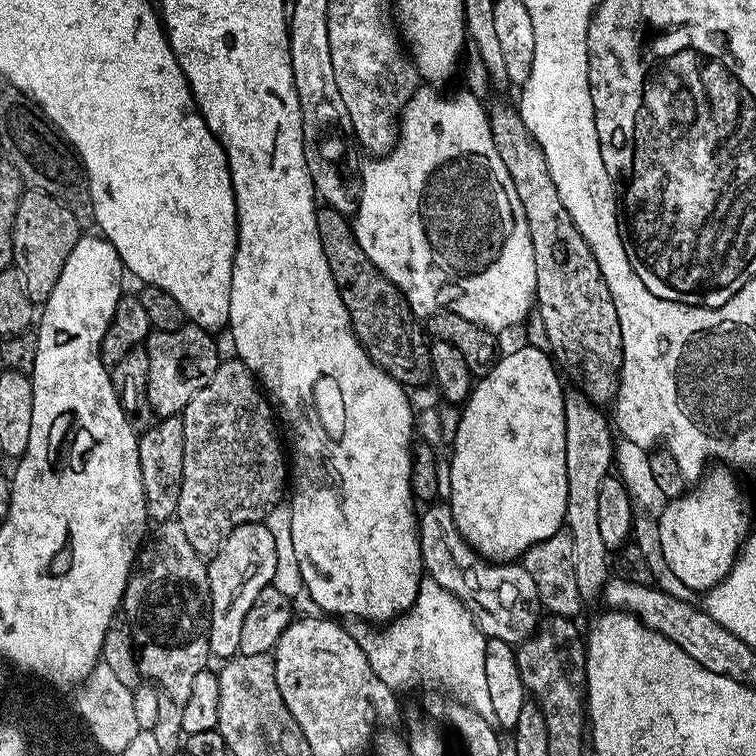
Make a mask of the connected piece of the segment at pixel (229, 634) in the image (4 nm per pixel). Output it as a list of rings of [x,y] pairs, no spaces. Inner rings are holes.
[[[261,522],[261,523],[258,523],[258,524],[243,524],[243,525],[242,525],[242,526],[238,526],[238,530],[234,530],[234,531],[233,531],[233,532],[232,532],[232,533],[230,533],[230,534],[229,534],[229,535],[228,535],[228,537],[227,537],[227,538],[226,538],[226,539],[225,539],[225,540],[224,540],[224,542],[223,542],[223,544],[221,544],[221,545],[220,545],[220,549],[218,549],[218,550],[217,550],[217,552],[216,552],[216,553],[215,553],[215,554],[214,554],[214,555],[213,555],[213,556],[212,556],[212,557],[211,557],[211,559],[209,559],[209,560],[208,560],[208,561],[207,561],[207,566],[208,566],[208,581],[209,581],[209,582],[210,582],[210,590],[211,590],[211,591],[212,591],[212,602],[211,602],[211,605],[210,605],[210,628],[211,628],[211,631],[212,631],[212,632],[213,632],[213,633],[214,633],[214,640],[215,640],[215,643],[216,643],[216,640],[217,640],[217,642],[218,642],[218,643],[220,643],[220,644],[232,644],[232,645],[235,645],[235,644],[236,644],[236,643],[237,643],[237,641],[239,641],[239,638],[240,638],[240,629],[239,629],[239,626],[240,626],[240,622],[241,622],[241,620],[243,620],[243,619],[244,619],[244,616],[245,616],[245,614],[247,614],[247,613],[248,613],[248,611],[249,611],[249,610],[250,610],[250,606],[251,606],[251,605],[252,605],[252,601],[253,601],[253,600],[256,600],[256,599],[258,599],[258,597],[259,597],[259,596],[260,596],[260,592],[261,592],[261,590],[263,590],[263,588],[266,588],[266,587],[269,587],[269,585],[271,585],[271,582],[272,582],[272,579],[273,579],[273,578],[274,578],[274,566],[275,566],[275,565],[276,565],[276,551],[275,551],[275,550],[274,550],[274,537],[273,537],[273,536],[272,536],[272,535],[271,535],[271,534],[270,534],[270,530],[269,530],[269,529],[268,529],[268,526],[267,526],[267,523],[264,523],[264,522]],[[247,580],[248,580],[248,597],[247,597],[247,598],[246,598],[246,597],[244,597],[244,596],[240,596],[240,597],[238,597],[238,598],[237,598],[237,600],[236,600],[236,595],[238,595],[238,594],[239,594],[239,592],[240,592],[240,591],[242,591],[242,590],[243,590],[243,588],[244,588],[244,583],[246,583],[246,582],[247,582]],[[235,600],[236,600],[236,604],[237,604],[237,608],[232,608],[232,603],[234,603],[234,602],[235,602]]]

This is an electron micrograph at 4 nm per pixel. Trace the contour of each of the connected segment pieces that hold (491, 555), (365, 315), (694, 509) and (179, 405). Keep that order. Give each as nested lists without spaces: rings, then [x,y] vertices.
[[[524,346],[516,348],[513,352],[508,352],[499,357],[496,363],[483,373],[475,381],[472,393],[462,405],[460,421],[457,426],[456,440],[450,445],[450,486],[452,496],[450,507],[453,514],[453,522],[462,538],[481,556],[488,561],[495,562],[516,562],[523,557],[530,546],[550,538],[550,534],[561,531],[565,527],[564,515],[566,514],[566,414],[564,413],[565,385],[560,385],[561,373],[554,363],[551,355],[543,348]]]
[[[327,206],[315,209],[320,250],[326,254],[328,275],[334,278],[336,295],[344,303],[346,315],[352,323],[352,335],[366,350],[369,361],[379,371],[390,374],[401,386],[428,384],[432,378],[429,337],[412,308],[387,278],[366,258],[362,246],[358,246],[353,227],[343,213]]]
[[[713,467],[699,481],[696,487],[700,488],[677,500],[669,499],[658,517],[662,554],[670,570],[674,570],[684,585],[698,594],[707,593],[709,588],[728,577],[732,563],[736,561],[750,531],[748,500],[731,474],[733,475],[727,467]]]
[[[185,322],[178,330],[149,332],[146,347],[150,358],[148,397],[153,413],[160,418],[180,416],[190,398],[212,381],[214,370],[218,370],[222,362],[216,352],[213,333],[191,322]]]

